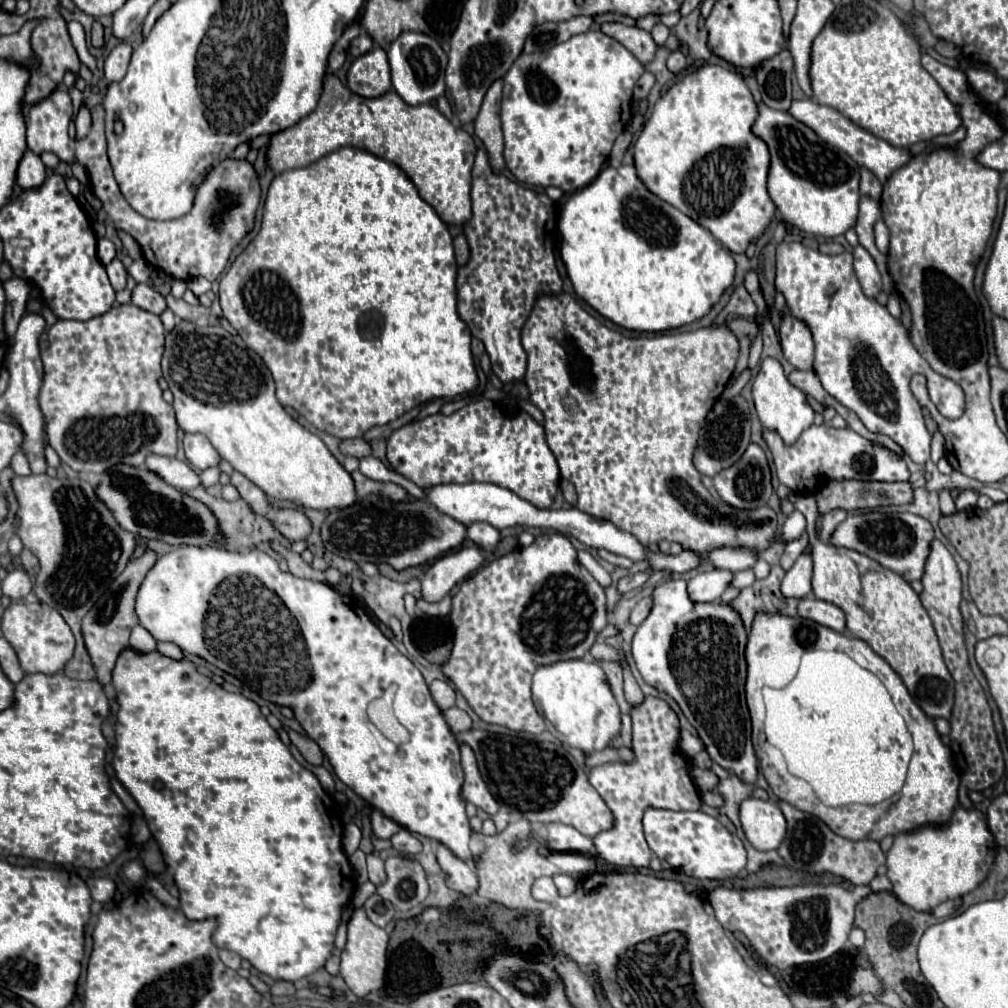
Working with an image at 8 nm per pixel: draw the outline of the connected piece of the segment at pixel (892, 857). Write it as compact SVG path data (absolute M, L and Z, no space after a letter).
M961 806L955 808L949 824L945 826L925 826L919 828L923 832L899 834L893 840L891 850L887 852L887 878L893 884L893 894L905 902L905 906L913 906L913 910L931 912L937 904L953 898L961 898L973 892L985 878L995 860L995 842L993 834L987 828L987 820L979 810L965 810Z

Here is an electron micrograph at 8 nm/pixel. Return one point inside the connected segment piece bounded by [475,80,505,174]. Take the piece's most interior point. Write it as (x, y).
(487, 126)

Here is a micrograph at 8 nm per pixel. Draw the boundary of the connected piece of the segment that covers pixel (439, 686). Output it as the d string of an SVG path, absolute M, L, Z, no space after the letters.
M433 680L429 684L429 690L431 690L431 696L433 696L435 704L441 710L447 710L447 708L455 706L455 690L449 686L449 682L445 682L445 680Z

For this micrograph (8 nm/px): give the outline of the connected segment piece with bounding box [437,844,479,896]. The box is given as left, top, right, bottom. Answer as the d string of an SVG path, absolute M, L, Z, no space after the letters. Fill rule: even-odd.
M439 844L439 850L437 850L437 860L439 860L439 866L443 868L445 872L445 882L451 890L455 892L461 892L465 896L473 896L477 894L479 890L479 882L477 882L477 874L473 872L471 864L455 858L445 846Z

